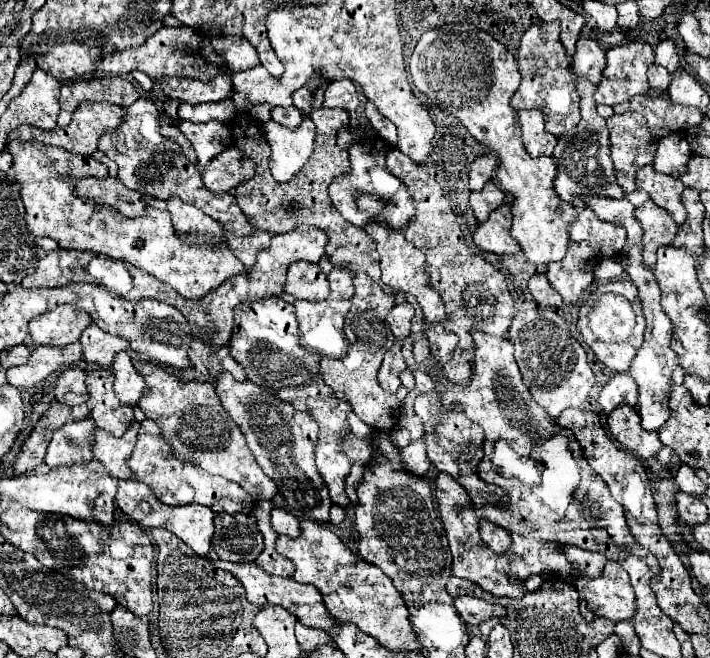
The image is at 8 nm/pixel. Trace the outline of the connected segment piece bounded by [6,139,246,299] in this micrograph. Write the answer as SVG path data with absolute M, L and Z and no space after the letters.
M8 141L6 149L12 153L12 171L20 185L20 197L26 207L28 231L36 237L50 237L58 241L64 249L94 251L98 255L108 255L112 259L128 261L146 273L152 273L160 281L168 283L182 297L198 299L210 289L218 287L236 273L246 271L246 267L232 255L228 243L216 247L210 239L200 239L200 243L188 243L176 235L168 211L150 207L144 217L128 219L116 213L112 207L84 203L74 197L74 181L64 183L66 177L106 177L108 169L104 163L96 161L92 155L74 155L58 147L44 147L38 143Z

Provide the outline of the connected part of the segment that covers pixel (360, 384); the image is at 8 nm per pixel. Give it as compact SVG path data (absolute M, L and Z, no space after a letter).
M364 273L354 275L354 297L352 307L346 313L344 333L348 337L348 353L342 359L320 359L320 373L324 381L332 387L334 395L350 401L354 413L372 429L394 429L400 417L400 401L396 395L386 393L378 381L378 369L384 359L384 353L394 345L394 335L388 327L388 313L396 305L392 295L386 295L376 281Z

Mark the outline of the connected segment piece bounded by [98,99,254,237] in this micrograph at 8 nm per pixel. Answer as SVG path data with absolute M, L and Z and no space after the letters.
M138 99L134 105L124 109L124 123L112 131L100 135L98 149L104 151L112 161L118 163L118 179L128 187L148 197L170 199L180 197L184 203L190 203L202 209L206 215L222 223L236 235L250 235L254 227L246 221L240 211L236 197L232 193L212 193L204 187L200 171L192 165L176 141L166 139L158 133L160 129L160 111L150 99Z

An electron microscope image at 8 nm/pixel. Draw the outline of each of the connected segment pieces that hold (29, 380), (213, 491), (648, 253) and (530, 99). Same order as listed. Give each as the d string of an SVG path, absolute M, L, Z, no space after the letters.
M76 341L68 347L46 347L46 345L38 345L28 363L12 367L6 371L8 383L14 387L32 387L40 381L44 381L48 375L52 375L54 371L68 367L72 363L78 363L82 359L82 345Z
M144 419L136 447L128 459L128 467L136 473L138 481L146 483L152 493L166 505L188 505L188 503L200 503L206 507L212 507L214 513L250 513L254 503L252 497L242 491L236 483L210 475L202 467L196 467L192 461L176 459L172 455L172 449L164 443L164 437L160 435L160 427L152 423L152 419Z
M646 201L644 205L640 205L636 209L636 219L642 223L642 229L644 229L644 237L642 237L644 265L652 269L658 247L672 243L678 231L678 225L672 219L672 215L668 215L668 211L658 207L654 201Z
M556 21L554 23L536 23L522 35L520 51L518 51L522 83L510 101L510 105L516 111L540 109L546 119L546 131L556 137L564 135L564 131L570 131L580 121L580 111L578 111L580 97L576 93L576 81L572 79L568 55L562 47L558 35L560 35L560 25Z

